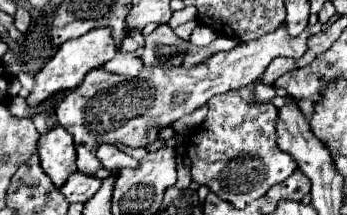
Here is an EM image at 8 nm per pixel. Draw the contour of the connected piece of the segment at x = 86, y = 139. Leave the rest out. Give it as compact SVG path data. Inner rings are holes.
M281 24L279 30L271 34L263 34L249 42L239 42L229 52L219 52L207 58L203 64L193 68L143 68L143 72L127 80L119 74L109 74L105 70L91 70L85 80L71 90L57 106L55 114L59 126L63 126L75 140L77 148L77 168L83 174L93 174L101 170L99 160L95 158L95 150L101 144L117 144L123 142L127 146L145 146L147 142L157 140L157 126L169 126L185 114L191 114L199 106L203 106L211 96L223 94L229 90L243 88L255 82L263 70L271 64L271 60L279 56L301 58L307 52L307 40L311 32L303 30L299 36L287 34L287 28ZM185 92L187 102L173 108L173 94Z

